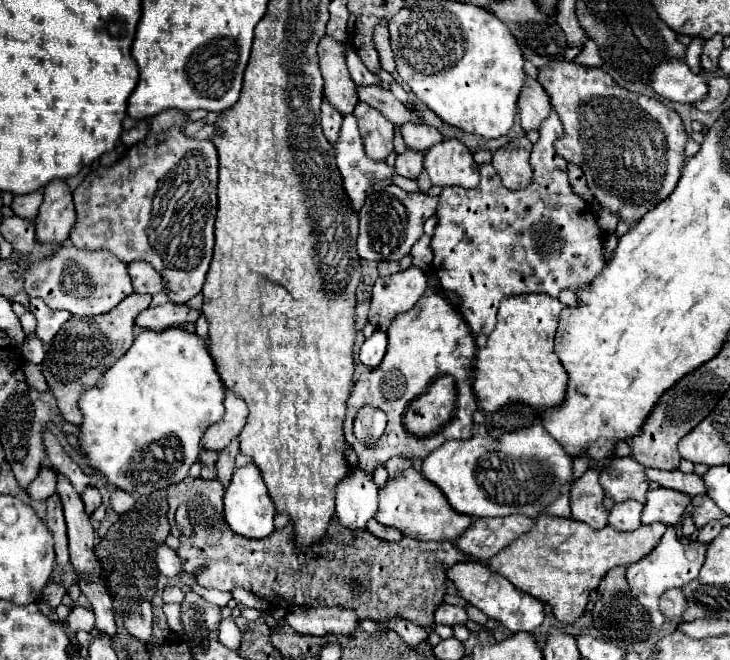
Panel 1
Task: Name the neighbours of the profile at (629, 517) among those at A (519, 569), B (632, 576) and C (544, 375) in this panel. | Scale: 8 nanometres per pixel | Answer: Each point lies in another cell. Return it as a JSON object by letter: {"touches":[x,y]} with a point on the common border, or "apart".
{"A":{"touches":[623,531]},"B":"apart","C":"apart"}

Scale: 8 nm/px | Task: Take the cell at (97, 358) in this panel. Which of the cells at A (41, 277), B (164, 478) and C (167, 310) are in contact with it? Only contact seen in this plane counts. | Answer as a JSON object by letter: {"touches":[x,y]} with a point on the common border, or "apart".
{"A":{"touches":[106,311]},"B":{"touches":[100,377]},"C":{"touches":[137,315]}}

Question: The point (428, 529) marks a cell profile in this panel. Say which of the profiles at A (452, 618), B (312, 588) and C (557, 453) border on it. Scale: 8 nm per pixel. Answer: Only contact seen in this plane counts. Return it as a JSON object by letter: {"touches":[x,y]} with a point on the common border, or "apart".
{"A":"apart","B":{"touches":[429,540]},"C":{"touches":[444,496]}}

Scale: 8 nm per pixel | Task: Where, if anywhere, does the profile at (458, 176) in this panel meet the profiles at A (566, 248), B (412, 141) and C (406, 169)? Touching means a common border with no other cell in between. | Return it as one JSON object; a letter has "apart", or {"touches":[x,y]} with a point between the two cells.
{"A":{"touches":[466,187]},"B":{"touches":[433,145]},"C":{"touches":[422,161]}}

